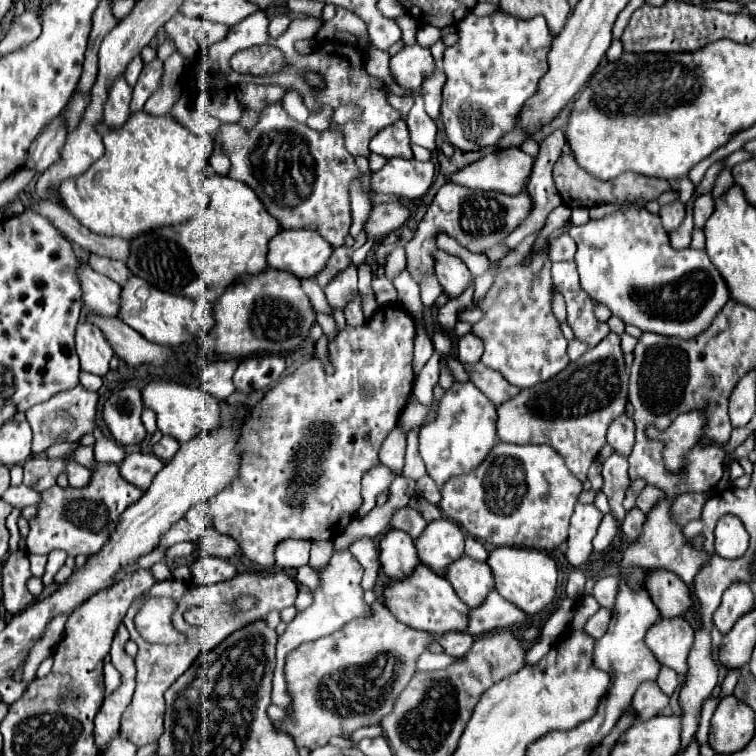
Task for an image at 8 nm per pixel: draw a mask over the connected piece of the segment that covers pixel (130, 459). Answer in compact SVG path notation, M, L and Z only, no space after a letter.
M131 452L127 458L121 462L121 476L129 482L135 484L137 488L143 488L143 492L151 486L153 478L165 464L157 460L155 454L143 454L143 452Z

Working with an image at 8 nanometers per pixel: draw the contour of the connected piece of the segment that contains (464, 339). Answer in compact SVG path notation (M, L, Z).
M465 334L459 338L457 342L457 352L459 352L459 360L467 362L467 364L475 364L479 362L481 354L483 354L483 342L475 336L475 334Z

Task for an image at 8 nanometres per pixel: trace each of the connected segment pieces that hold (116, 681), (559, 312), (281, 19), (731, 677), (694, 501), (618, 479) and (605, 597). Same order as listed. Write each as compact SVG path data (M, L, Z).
M107 662L105 664L105 698L109 698L121 684L121 672L111 664Z
M553 290L551 308L553 308L553 314L555 314L555 318L557 318L559 322L563 322L563 320L565 320L565 302L563 302L563 296L561 296L557 290Z
M276 15L270 18L268 31L271 34L272 38L278 38L289 28L291 20L288 16L285 15Z
M733 668L733 670L729 670L727 672L727 676L725 676L725 680L723 680L723 684L721 684L721 696L727 696L727 694L733 694L733 688L735 688L735 684L737 684L737 678L739 678L739 668Z
M681 494L671 504L671 518L677 526L685 526L701 514L705 504L705 494Z
M611 454L605 462L603 462L603 488L601 492L609 498L609 506L611 512L617 516L617 522L623 522L623 496L631 484L631 478L627 474L627 458L619 456L619 454Z
M607 576L607 578L597 580L593 596L601 606L613 606L617 592L619 592L619 578L617 576Z

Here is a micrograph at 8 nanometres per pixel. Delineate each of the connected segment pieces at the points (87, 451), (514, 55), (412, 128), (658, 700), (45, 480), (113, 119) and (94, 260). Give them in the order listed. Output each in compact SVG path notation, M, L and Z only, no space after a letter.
M77 446L71 454L71 460L77 464L83 464L85 468L93 470L95 468L95 458L93 458L93 446Z
M469 12L459 24L459 42L445 50L443 70L447 82L443 86L443 106L441 106L441 120L445 124L447 140L463 152L481 150L487 146L495 146L501 136L513 130L515 118L521 112L527 98L531 98L537 90L537 82L547 72L547 52L553 42L553 34L547 28L543 16L535 16L531 20L519 20L507 16L503 12L495 12L491 16L477 18Z
M417 96L415 98L415 106L411 108L411 112L405 118L409 132L411 132L411 144L419 144L423 148L429 148L431 152L435 150L435 134L437 134L437 126L435 122L427 116L425 108L423 108L423 98Z
M643 682L637 688L633 702L631 702L639 720L649 720L649 718L657 716L667 704L669 704L669 696L663 694L663 690L659 688L657 682Z
M33 456L23 464L23 470L25 470L23 484L37 492L43 492L57 484L57 478L59 474L65 474L65 468L67 468L67 458Z
M119 76L119 80L111 84L111 92L107 92L103 108L103 120L109 128L117 128L123 124L123 120L127 120L127 116L131 114L129 102L131 102L131 86L125 82L123 76Z
M89 256L89 266L99 272L105 274L107 278L115 280L119 286L125 284L125 280L131 276L131 272L127 270L125 262L117 262L117 260L107 260L103 256Z

